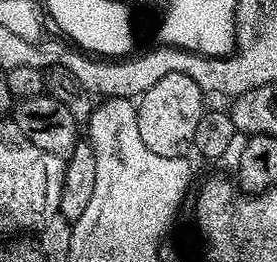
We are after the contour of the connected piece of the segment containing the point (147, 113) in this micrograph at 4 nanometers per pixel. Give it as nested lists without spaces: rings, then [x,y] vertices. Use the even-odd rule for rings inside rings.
[[[176,71],[165,73],[165,77],[161,77],[161,81],[157,81],[138,96],[137,129],[141,129],[141,141],[145,141],[145,145],[149,145],[149,149],[153,149],[153,153],[158,153],[160,157],[184,158],[192,150],[193,132],[197,129],[197,121],[201,121],[205,110],[203,98],[205,98],[205,92],[197,85],[197,81],[193,81],[193,77]]]

